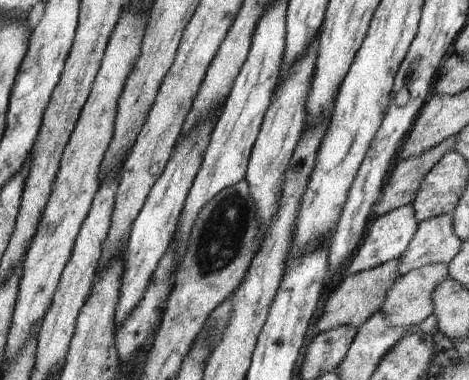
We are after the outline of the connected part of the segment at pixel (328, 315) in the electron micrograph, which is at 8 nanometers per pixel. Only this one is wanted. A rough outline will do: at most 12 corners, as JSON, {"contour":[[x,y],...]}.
{"contour":[[399,259],[344,278],[318,311],[316,331],[360,328],[381,311]]}

